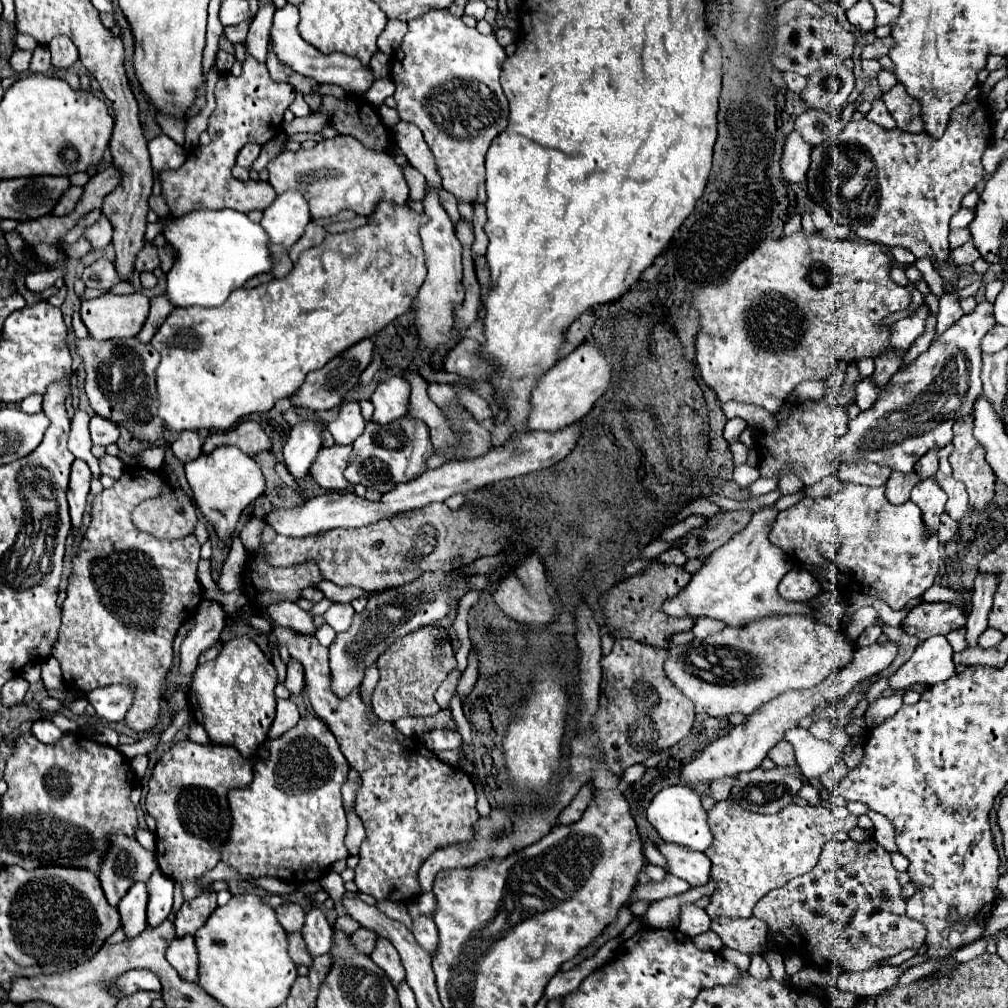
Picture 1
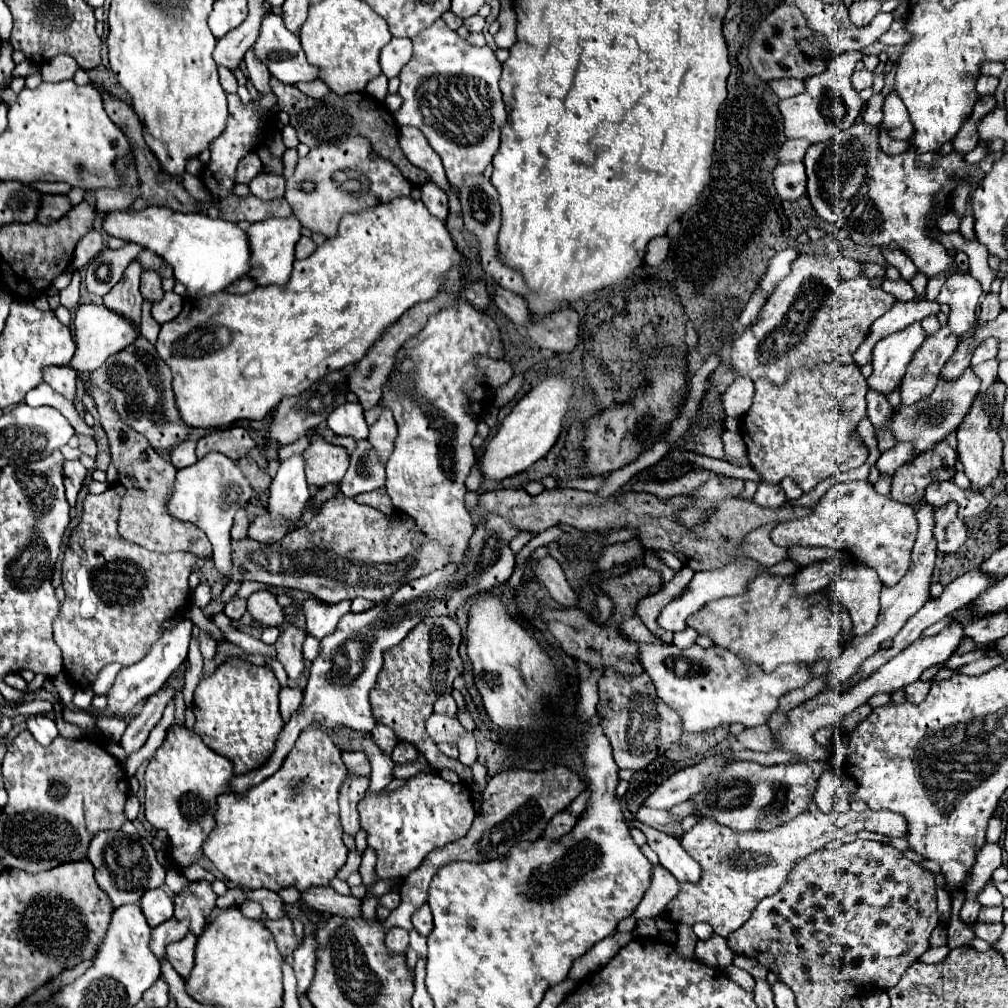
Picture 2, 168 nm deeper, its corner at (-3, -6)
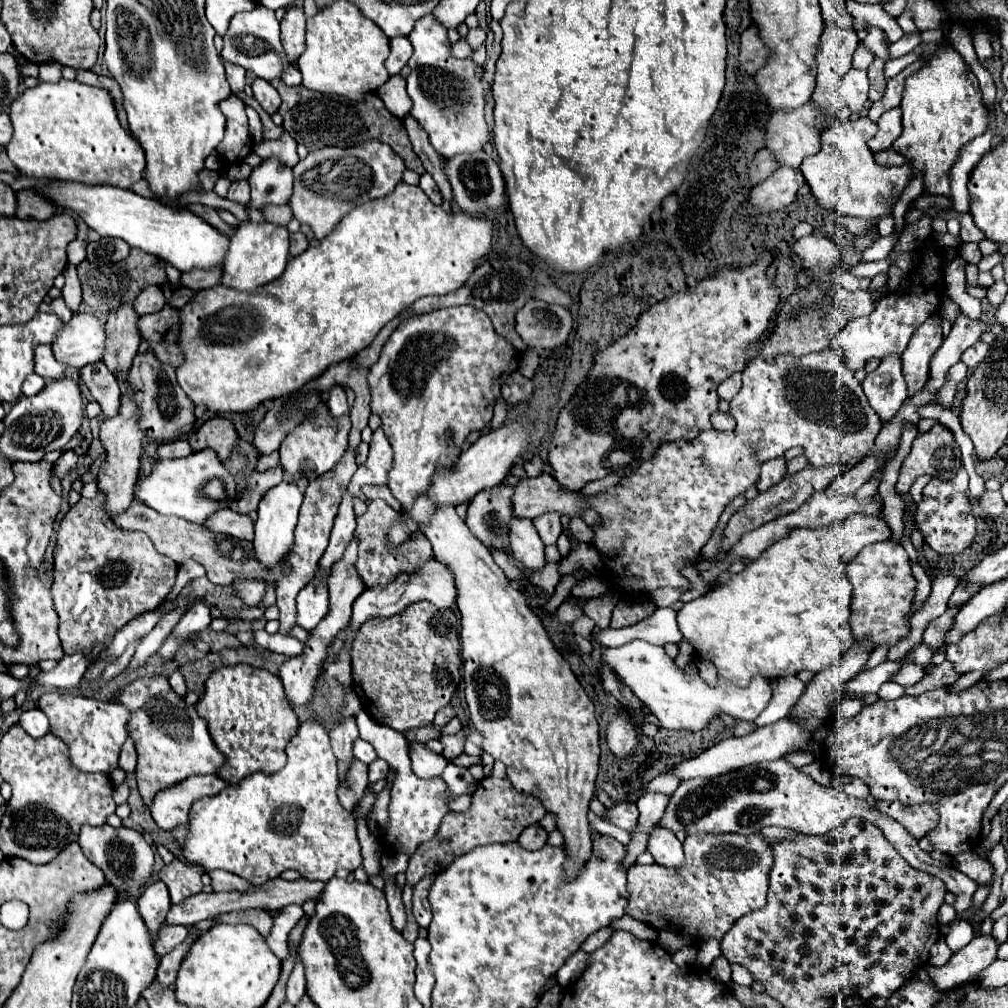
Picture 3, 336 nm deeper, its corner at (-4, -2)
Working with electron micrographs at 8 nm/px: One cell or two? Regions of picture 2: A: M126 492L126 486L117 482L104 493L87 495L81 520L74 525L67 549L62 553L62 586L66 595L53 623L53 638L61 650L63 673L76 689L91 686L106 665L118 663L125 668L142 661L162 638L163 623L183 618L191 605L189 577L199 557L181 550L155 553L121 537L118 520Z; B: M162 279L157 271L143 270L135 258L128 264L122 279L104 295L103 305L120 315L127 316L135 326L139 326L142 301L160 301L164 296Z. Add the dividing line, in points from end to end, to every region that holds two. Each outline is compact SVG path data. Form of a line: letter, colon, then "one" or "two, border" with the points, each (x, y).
A: one
B: two, border (143, 270), (140, 273), (138, 284), (139, 293), (143, 299)

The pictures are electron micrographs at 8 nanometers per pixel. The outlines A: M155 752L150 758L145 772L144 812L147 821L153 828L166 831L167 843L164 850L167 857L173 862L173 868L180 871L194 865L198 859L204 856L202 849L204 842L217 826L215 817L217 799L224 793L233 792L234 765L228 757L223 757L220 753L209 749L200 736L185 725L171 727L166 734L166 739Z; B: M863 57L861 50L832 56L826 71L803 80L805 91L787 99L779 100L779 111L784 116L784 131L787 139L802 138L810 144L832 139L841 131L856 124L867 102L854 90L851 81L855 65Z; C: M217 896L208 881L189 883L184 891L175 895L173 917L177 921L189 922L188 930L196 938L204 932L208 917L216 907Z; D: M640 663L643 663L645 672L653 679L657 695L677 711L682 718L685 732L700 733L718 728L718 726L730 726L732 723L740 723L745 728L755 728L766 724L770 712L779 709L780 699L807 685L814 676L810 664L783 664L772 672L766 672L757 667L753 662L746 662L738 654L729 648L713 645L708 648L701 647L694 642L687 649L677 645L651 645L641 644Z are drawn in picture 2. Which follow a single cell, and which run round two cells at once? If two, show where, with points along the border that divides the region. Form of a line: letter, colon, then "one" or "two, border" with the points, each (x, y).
A: one
B: one
C: one
D: one

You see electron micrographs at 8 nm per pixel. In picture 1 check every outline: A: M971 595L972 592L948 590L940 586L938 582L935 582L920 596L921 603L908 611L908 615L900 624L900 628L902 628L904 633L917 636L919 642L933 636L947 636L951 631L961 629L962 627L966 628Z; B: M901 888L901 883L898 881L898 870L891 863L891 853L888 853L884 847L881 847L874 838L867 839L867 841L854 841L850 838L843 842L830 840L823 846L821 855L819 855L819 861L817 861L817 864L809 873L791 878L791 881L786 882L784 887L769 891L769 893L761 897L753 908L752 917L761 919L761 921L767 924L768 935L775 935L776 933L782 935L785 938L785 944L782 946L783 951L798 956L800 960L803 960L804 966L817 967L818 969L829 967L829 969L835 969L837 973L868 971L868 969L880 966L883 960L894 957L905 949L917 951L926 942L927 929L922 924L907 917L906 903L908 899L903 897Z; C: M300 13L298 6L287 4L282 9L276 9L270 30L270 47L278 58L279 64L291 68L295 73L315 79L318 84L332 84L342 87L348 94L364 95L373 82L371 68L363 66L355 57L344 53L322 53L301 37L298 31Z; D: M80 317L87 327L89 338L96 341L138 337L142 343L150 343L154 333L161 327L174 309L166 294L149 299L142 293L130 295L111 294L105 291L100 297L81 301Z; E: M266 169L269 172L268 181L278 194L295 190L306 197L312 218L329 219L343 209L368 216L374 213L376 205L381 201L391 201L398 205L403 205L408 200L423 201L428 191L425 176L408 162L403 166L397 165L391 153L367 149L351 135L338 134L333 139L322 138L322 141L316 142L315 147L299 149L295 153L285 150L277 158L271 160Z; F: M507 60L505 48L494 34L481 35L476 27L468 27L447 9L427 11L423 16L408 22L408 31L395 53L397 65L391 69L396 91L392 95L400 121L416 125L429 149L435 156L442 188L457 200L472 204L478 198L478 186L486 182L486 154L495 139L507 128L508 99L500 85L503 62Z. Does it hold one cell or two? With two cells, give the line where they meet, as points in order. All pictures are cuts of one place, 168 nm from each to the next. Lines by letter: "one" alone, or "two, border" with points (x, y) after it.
A: two, border (921, 602), (944, 601), (958, 603), (967, 607)
B: one
C: one
D: two, border (150, 299), (148, 314), (136, 336)
E: two, border (401, 166), (400, 170), (408, 187), (409, 199)
F: one

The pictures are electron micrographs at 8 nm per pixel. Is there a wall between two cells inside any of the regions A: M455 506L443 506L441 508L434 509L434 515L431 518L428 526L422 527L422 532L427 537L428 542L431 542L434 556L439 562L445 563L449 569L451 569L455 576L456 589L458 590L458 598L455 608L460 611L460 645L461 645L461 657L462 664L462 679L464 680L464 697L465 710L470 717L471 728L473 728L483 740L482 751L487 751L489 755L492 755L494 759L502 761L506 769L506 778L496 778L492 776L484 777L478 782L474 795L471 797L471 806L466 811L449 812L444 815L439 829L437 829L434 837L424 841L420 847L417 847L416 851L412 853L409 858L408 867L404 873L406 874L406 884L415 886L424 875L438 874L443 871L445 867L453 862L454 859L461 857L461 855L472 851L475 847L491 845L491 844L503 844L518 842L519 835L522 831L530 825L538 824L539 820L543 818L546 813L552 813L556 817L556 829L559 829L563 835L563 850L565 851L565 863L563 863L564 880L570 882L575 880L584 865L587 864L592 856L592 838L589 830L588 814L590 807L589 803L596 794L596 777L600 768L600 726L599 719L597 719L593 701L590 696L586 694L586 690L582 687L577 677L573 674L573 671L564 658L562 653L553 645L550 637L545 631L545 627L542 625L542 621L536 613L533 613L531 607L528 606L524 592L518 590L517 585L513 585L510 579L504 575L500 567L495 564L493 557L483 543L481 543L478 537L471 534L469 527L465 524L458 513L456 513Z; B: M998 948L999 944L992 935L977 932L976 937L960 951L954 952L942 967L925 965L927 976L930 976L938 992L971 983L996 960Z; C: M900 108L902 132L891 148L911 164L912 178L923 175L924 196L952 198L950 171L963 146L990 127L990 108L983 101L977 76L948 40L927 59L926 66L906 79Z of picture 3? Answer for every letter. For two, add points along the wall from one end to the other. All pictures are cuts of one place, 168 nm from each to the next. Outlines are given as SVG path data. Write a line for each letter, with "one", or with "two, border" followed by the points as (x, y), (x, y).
A: two, border (506, 777), (520, 793), (533, 795), (546, 812)
B: one
C: one

